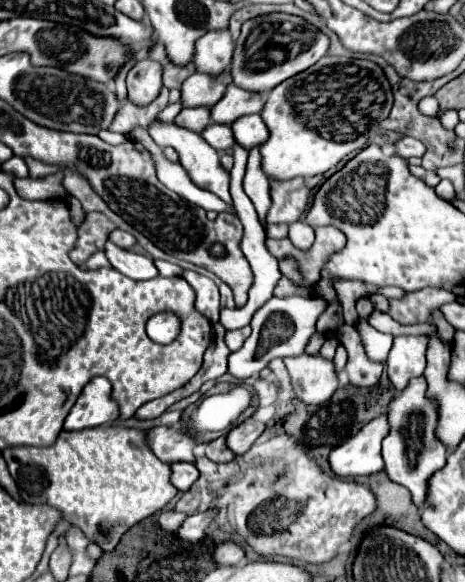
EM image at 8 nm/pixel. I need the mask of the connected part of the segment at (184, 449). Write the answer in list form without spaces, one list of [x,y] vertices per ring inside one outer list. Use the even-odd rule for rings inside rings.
[[[154,427],[148,431],[146,435],[146,441],[148,441],[148,447],[152,449],[152,453],[164,461],[164,463],[176,463],[176,461],[192,461],[194,459],[194,453],[192,449],[196,447],[196,441],[190,433],[184,433],[184,431],[176,431],[172,427]]]

